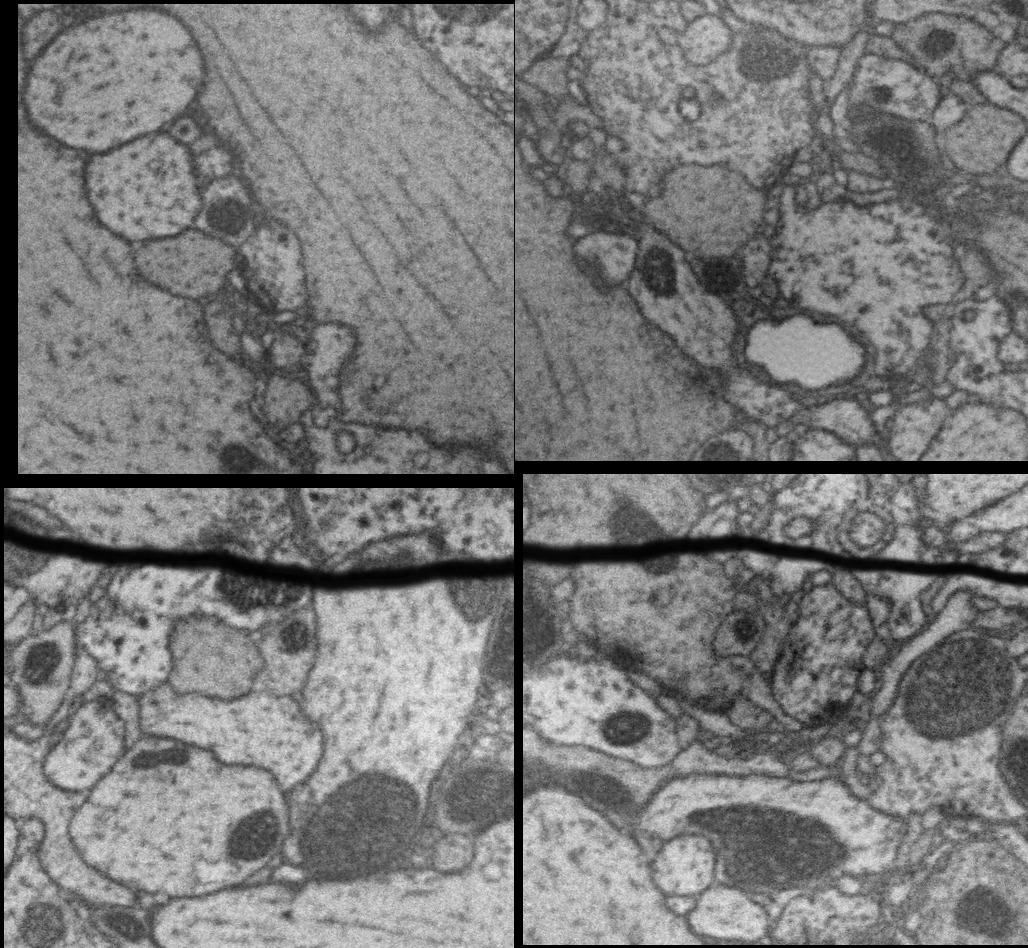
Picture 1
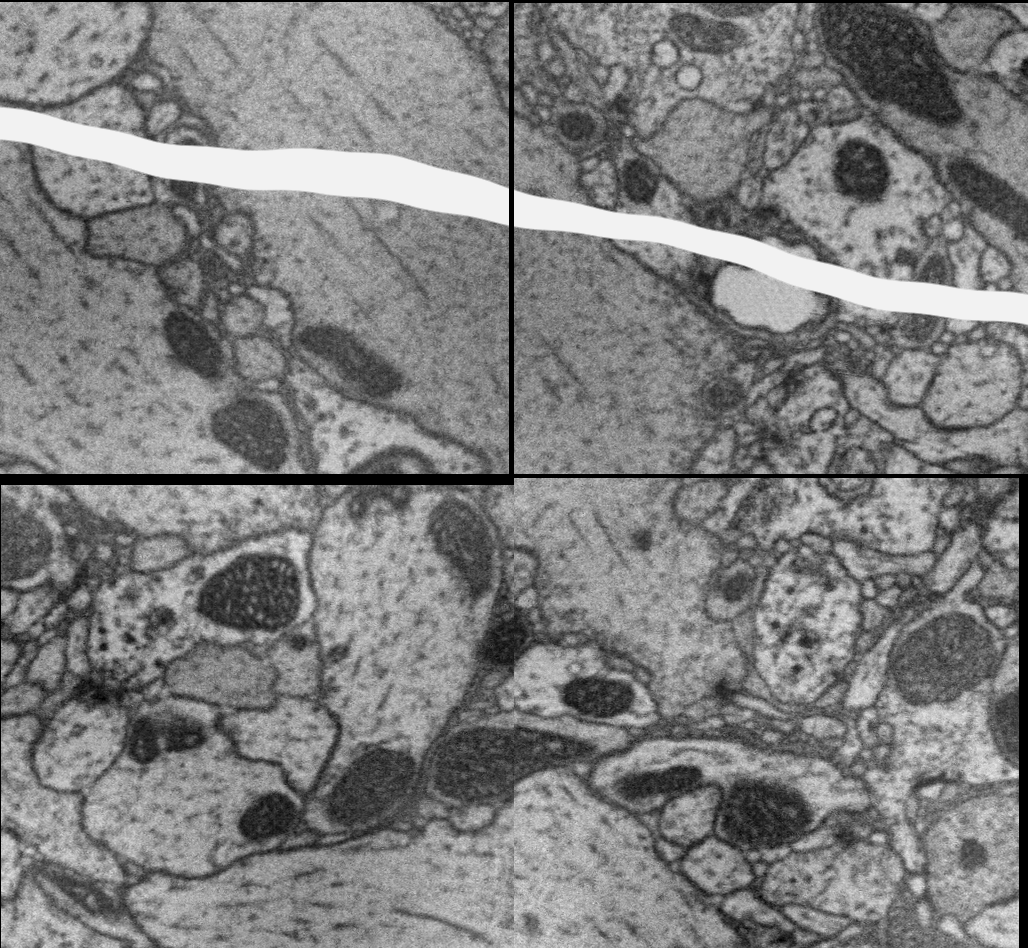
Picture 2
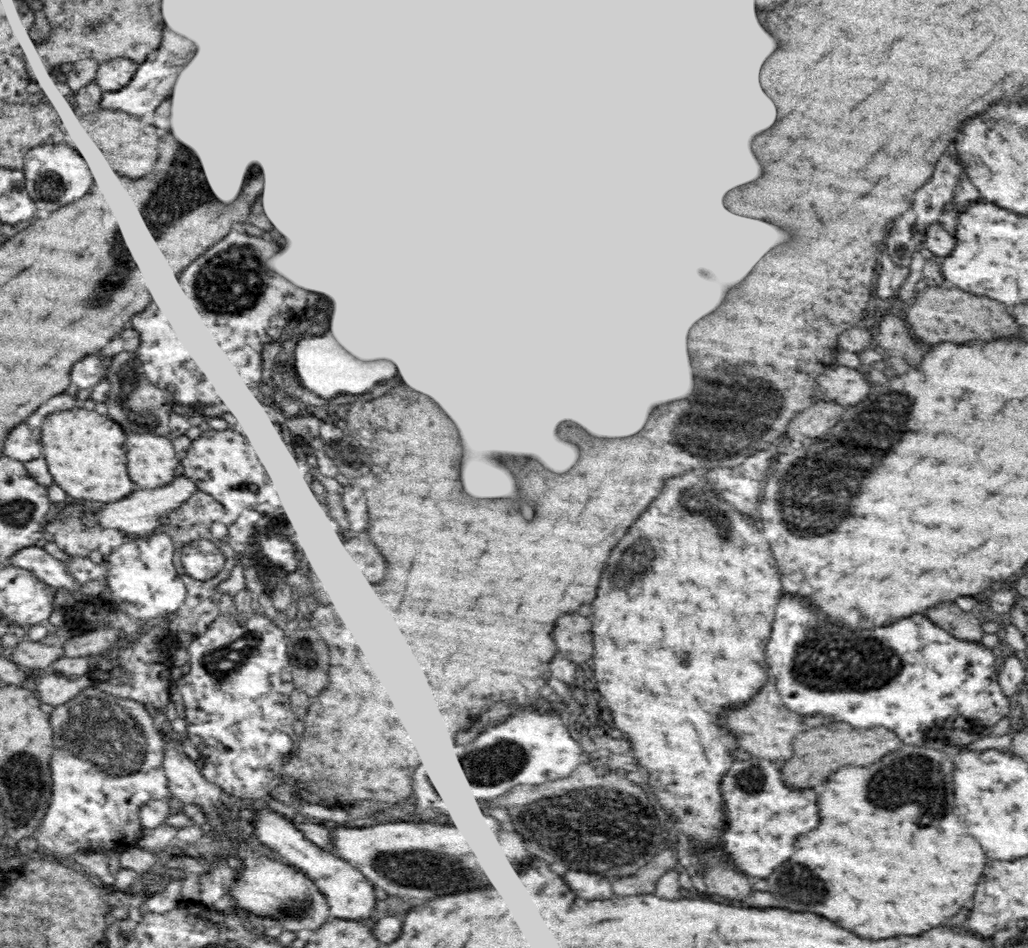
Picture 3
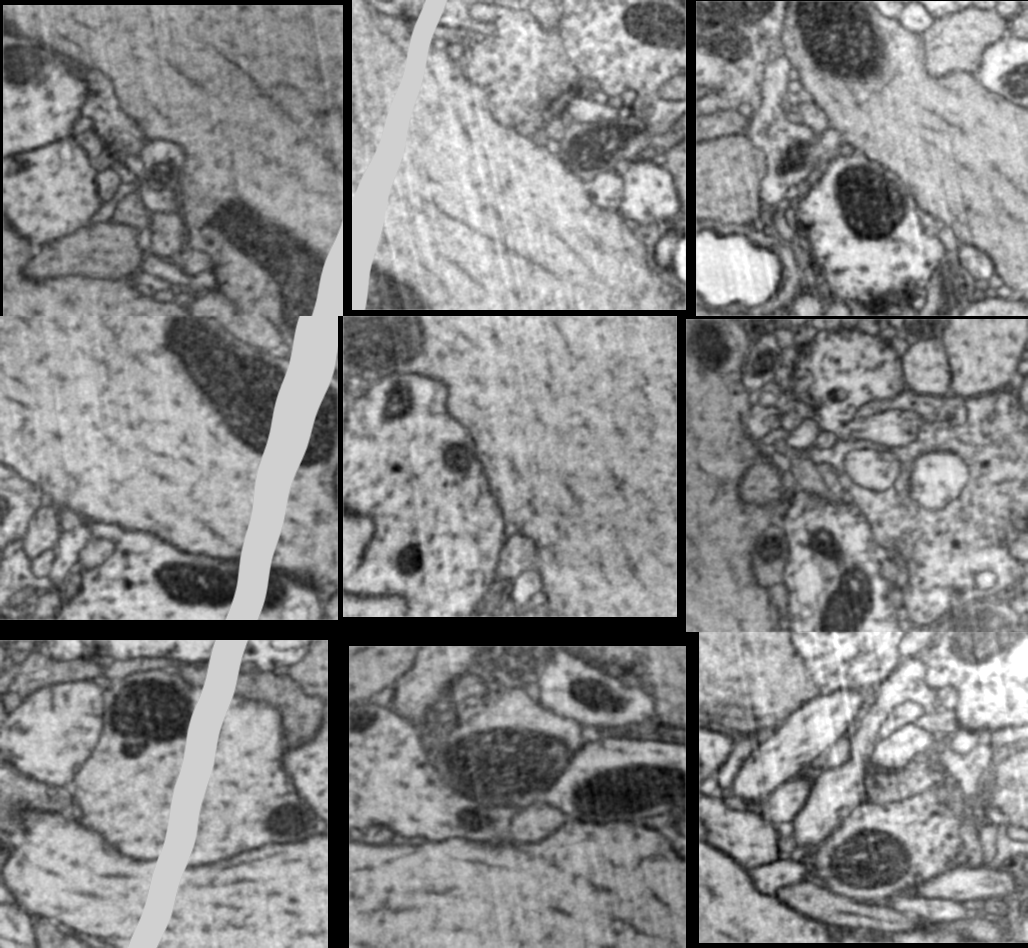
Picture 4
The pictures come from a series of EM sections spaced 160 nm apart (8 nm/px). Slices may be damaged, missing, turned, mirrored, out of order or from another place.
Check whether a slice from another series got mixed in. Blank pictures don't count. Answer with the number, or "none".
none

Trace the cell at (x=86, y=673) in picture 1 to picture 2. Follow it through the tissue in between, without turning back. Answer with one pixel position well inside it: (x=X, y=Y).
(x=77, y=664)

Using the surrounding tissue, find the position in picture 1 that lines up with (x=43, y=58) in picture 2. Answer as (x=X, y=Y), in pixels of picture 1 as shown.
(x=81, y=111)

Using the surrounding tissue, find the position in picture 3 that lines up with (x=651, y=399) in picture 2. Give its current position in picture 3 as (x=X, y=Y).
(x=434, y=469)

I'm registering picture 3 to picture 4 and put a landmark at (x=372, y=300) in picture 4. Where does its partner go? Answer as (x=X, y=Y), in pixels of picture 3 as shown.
(x=739, y=377)

